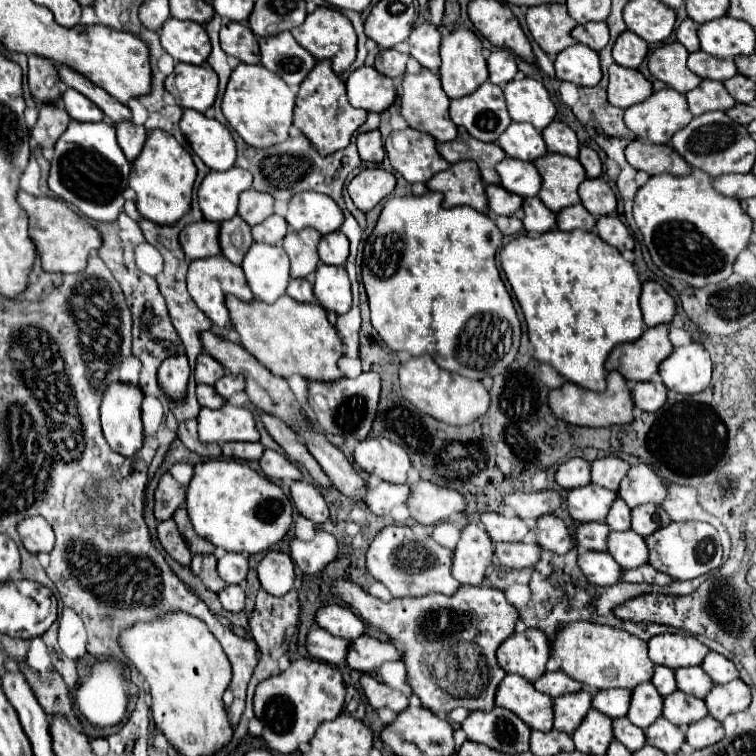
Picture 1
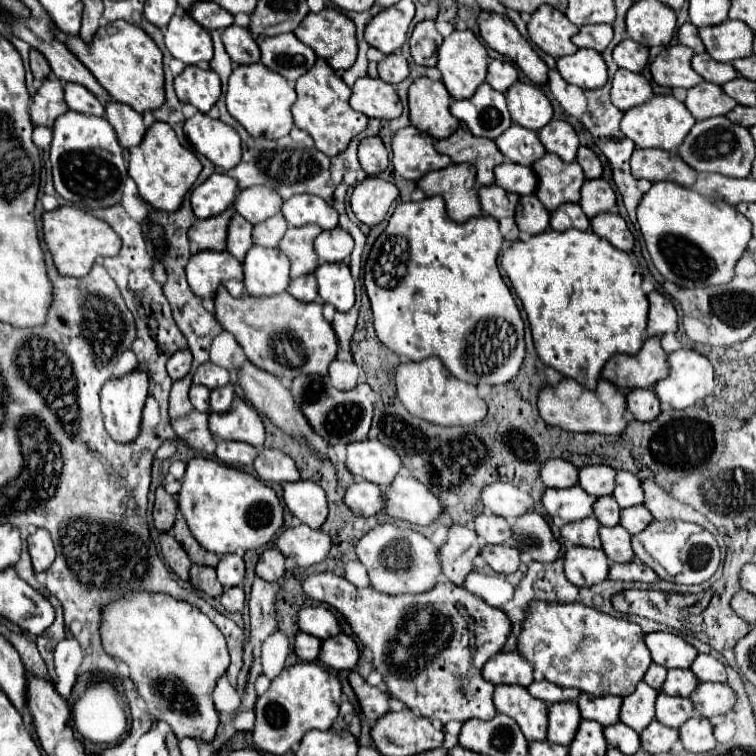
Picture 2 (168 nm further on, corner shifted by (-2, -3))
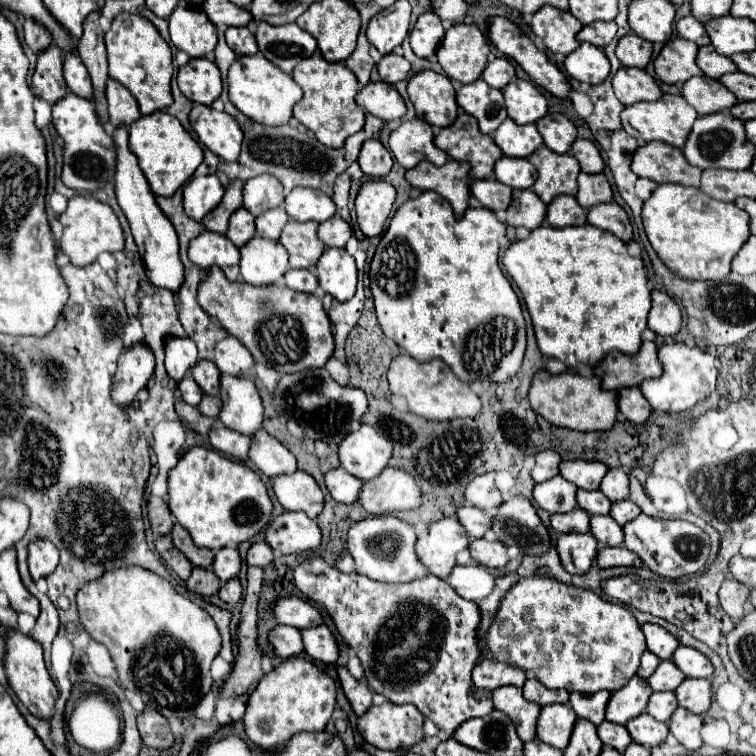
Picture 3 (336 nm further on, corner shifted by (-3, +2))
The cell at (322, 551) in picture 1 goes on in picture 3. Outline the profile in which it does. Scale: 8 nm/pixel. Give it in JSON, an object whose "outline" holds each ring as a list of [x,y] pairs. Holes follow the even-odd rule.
{"outline":[[[283,512],[265,528],[265,542],[281,554],[305,552],[321,544],[321,530],[305,512]]]}

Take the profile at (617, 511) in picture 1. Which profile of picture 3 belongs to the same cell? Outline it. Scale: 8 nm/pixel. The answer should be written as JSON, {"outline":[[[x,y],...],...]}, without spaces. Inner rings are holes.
{"outline":[[[579,490],[577,506],[583,508],[587,514],[609,514],[609,510],[611,510],[611,502],[599,490],[595,490],[595,492]]]}

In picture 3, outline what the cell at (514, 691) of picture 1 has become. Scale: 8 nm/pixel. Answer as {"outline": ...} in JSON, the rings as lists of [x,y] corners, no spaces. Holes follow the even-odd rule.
{"outline":[[[501,686],[493,690],[493,704],[497,710],[505,712],[513,720],[517,728],[517,736],[523,742],[529,742],[535,738],[535,724],[541,710],[539,704],[527,702],[521,690],[515,686]]]}

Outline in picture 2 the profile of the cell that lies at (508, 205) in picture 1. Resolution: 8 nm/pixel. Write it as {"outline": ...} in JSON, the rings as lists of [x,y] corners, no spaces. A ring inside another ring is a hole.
{"outline":[[[490,185],[490,187],[480,187],[478,191],[480,195],[480,205],[482,209],[492,215],[494,219],[502,219],[502,217],[514,217],[516,213],[516,205],[518,205],[518,195],[508,193],[504,189],[500,189],[498,185]]]}

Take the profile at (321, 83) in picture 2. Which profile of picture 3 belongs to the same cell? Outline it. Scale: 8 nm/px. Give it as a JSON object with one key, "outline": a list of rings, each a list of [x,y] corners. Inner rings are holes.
{"outline":[[[315,50],[313,56],[309,56],[307,60],[301,60],[301,62],[295,66],[295,70],[293,70],[293,80],[303,88],[303,98],[295,104],[293,116],[295,116],[305,128],[313,130],[315,136],[317,136],[317,140],[319,140],[321,144],[325,144],[325,146],[329,146],[329,148],[341,148],[351,134],[355,134],[355,132],[359,132],[359,130],[363,128],[363,124],[365,124],[365,112],[363,112],[363,108],[361,108],[359,104],[355,104],[355,94],[359,92],[359,84],[357,84],[355,74],[353,74],[345,64],[341,64],[341,62],[331,64],[331,62],[323,60],[323,56],[321,56],[319,50]]]}

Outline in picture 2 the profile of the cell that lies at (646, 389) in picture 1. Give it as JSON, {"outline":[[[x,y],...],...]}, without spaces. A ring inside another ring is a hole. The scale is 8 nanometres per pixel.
{"outline":[[[632,389],[626,401],[638,421],[654,421],[660,415],[660,399],[652,389]]]}

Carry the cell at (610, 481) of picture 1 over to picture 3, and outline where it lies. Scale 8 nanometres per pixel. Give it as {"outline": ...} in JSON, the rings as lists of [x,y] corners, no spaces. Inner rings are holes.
{"outline":[[[563,462],[561,464],[561,476],[583,490],[597,490],[607,470],[609,468],[603,462],[597,462],[597,464],[565,464]]]}

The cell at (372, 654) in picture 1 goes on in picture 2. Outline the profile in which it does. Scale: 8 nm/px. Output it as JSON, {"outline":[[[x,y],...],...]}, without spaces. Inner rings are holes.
{"outline":[[[340,633],[336,637],[330,637],[322,641],[320,649],[320,661],[336,671],[352,671],[356,663],[360,661],[360,649],[354,637]]]}

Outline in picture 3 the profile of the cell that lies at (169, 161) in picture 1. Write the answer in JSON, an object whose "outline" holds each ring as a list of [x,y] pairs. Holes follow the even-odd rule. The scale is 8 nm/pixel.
{"outline":[[[165,110],[141,116],[133,124],[129,124],[129,144],[131,152],[139,158],[139,166],[155,196],[173,196],[175,190],[181,188],[203,162],[201,146],[191,138],[181,122],[169,116]]]}

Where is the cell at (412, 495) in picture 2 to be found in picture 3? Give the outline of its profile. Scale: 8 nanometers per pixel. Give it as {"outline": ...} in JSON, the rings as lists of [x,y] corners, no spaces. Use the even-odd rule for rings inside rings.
{"outline":[[[385,468],[381,476],[363,482],[359,504],[369,514],[389,514],[409,510],[421,504],[421,492],[409,472],[401,468]]]}

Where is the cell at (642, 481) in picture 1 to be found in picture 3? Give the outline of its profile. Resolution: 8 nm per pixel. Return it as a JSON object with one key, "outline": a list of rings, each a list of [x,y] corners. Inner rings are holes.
{"outline":[[[609,470],[599,488],[611,502],[625,500],[629,496],[629,476],[623,470]]]}

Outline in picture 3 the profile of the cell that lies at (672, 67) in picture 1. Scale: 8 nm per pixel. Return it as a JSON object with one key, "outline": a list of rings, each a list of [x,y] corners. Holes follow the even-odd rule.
{"outline":[[[685,38],[669,40],[653,62],[655,74],[665,84],[683,84],[691,76],[701,74],[699,66],[695,64],[697,50],[699,46],[691,40],[685,40]]]}

